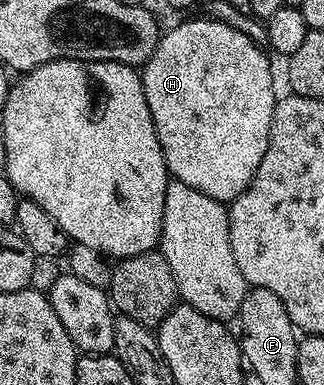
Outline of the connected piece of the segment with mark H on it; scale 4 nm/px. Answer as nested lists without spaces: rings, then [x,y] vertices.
[[[208,17],[201,19],[189,19],[186,23],[181,23],[178,27],[173,27],[170,31],[166,30],[157,42],[155,53],[143,65],[140,72],[143,93],[147,97],[147,109],[151,109],[151,117],[155,125],[155,133],[159,137],[159,145],[163,149],[165,164],[169,170],[170,176],[176,182],[183,185],[191,185],[191,189],[199,189],[199,193],[207,193],[207,197],[215,197],[215,201],[226,205],[233,202],[251,185],[255,177],[255,169],[259,169],[259,161],[263,161],[263,153],[267,153],[267,141],[271,133],[271,117],[277,104],[278,92],[273,92],[273,71],[269,68],[269,59],[265,56],[266,52],[251,41],[239,29],[231,29],[231,25],[220,23]]]

